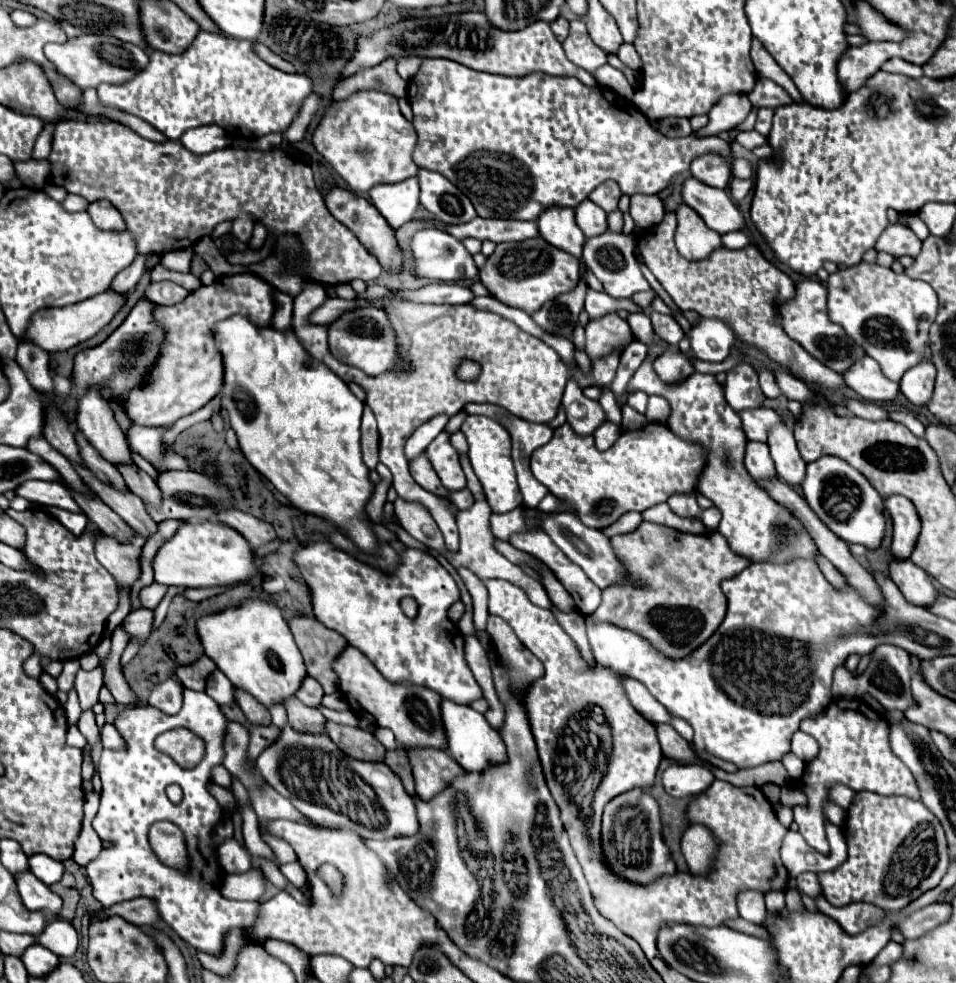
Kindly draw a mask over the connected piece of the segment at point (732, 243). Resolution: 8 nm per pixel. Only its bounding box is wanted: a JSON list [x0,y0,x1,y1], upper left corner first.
[721,231,750,250]

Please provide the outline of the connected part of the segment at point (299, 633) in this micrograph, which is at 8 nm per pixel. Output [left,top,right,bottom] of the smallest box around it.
[287,616,347,694]

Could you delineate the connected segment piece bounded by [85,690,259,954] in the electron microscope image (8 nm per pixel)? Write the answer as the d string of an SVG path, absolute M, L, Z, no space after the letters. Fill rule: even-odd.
M185 690L183 708L175 716L167 716L153 706L131 706L131 708L127 706L115 720L115 728L123 736L125 748L123 750L103 750L99 756L99 776L103 780L103 790L101 790L101 806L99 806L99 812L93 820L93 830L99 834L99 838L113 840L115 846L101 850L101 854L85 866L89 884L93 886L93 896L105 908L113 906L117 902L123 902L123 900L133 900L133 898L145 896L155 902L155 908L157 908L157 914L161 920L165 920L195 950L201 950L207 954L221 954L223 952L223 934L229 932L231 928L251 928L255 922L255 916L257 916L257 908L259 908L259 902L235 902L235 900L223 898L219 892L219 884L221 884L219 876L223 876L223 872L219 870L217 852L213 850L211 836L213 836L215 826L221 820L221 808L219 808L217 800L209 794L207 782L211 780L211 768L221 764L221 760L223 760L225 726L227 726L227 718L221 714L217 702L213 702L205 692ZM169 726L183 726L183 728L189 728L191 732L197 732L197 736L207 746L205 760L201 760L195 768L187 770L187 768L181 768L167 754L159 752L155 748L155 738L161 732L167 732ZM169 784L179 784L183 788L181 804L169 802L169 798L165 794L165 788ZM157 820L171 820L173 824L177 824L183 830L185 842L189 848L189 862L191 862L191 870L187 874L177 872L175 868L169 868L165 864L159 864L157 856L149 848L147 832L149 832L149 826Z

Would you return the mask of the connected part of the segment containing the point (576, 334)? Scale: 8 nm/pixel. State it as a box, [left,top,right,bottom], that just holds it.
[573,312,633,360]

